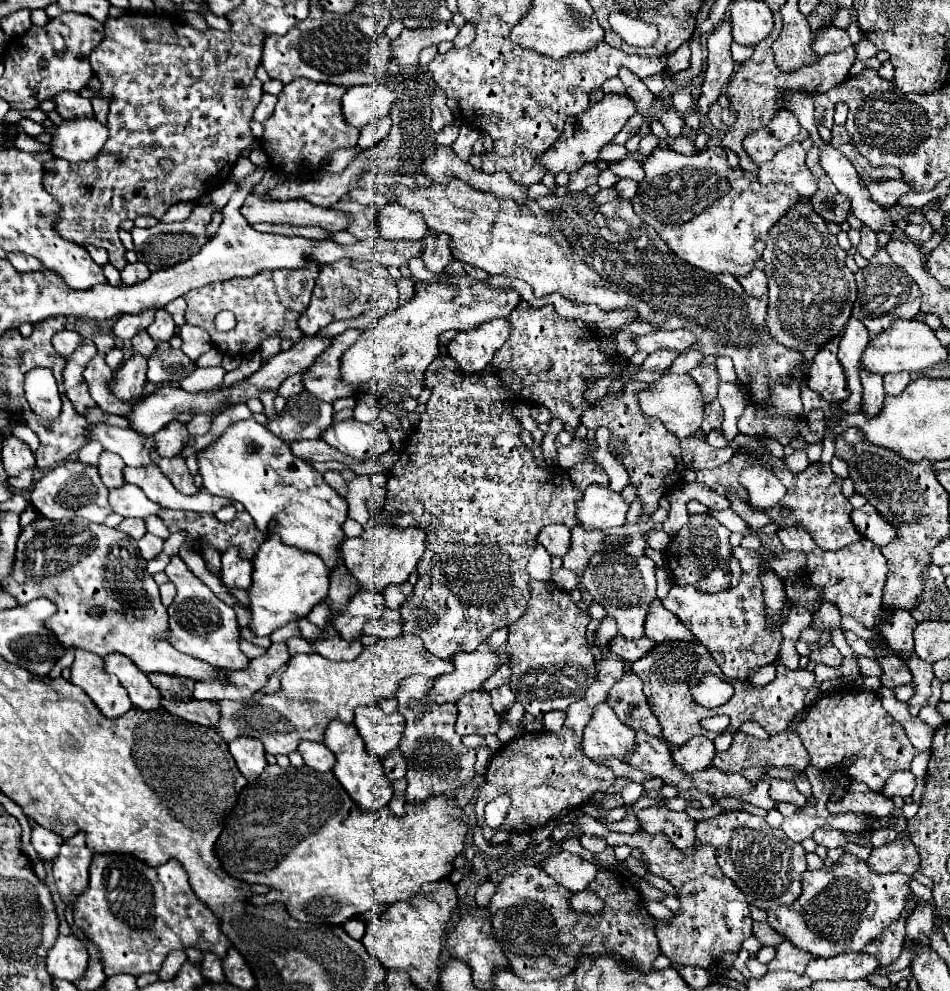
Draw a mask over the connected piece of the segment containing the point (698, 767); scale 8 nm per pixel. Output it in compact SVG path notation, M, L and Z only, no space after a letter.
M699 735L687 741L687 745L675 747L671 751L671 759L685 773L697 773L711 765L711 761L715 759L715 747L705 735Z

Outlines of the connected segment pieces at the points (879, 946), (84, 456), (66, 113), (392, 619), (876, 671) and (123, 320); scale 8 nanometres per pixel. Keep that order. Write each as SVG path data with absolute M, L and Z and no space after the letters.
M905 919L897 921L895 925L889 925L877 939L873 939L863 953L879 957L879 965L881 967L889 967L891 963L895 963L903 951L905 943Z
M89 441L81 451L79 451L79 461L83 461L83 463L93 463L93 465L97 465L97 461L99 461L99 455L103 453L105 449L101 447L101 445L97 445L97 441Z
M59 93L55 95L55 103L59 105L59 113L69 121L75 117L93 117L91 101L83 99L77 93Z
M385 609L385 613L367 623L365 627L365 635L373 635L373 637L399 637L403 627L403 619L401 613L397 609Z
M859 655L857 661L859 661L859 669L861 669L863 675L867 675L867 677L881 677L881 669L879 669L879 663L875 659Z
M149 309L145 313L137 313L137 315L123 315L115 321L115 325L111 327L111 333L123 341L129 341L133 335L137 335L139 331L143 331L151 325L153 313L155 313L155 309Z

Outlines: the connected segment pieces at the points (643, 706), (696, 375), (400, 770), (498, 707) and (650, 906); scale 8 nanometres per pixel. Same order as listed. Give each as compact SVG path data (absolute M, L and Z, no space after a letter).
M625 671L625 675L611 687L607 703L617 713L617 717L631 729L635 731L643 729L649 735L661 737L659 721L651 713L641 689L643 689L641 679L635 673Z
M697 365L695 369L691 369L689 375L699 385L701 393L703 393L703 399L705 399L705 405L711 403L717 397L717 385L719 385L715 365Z
M399 749L391 751L391 753L383 759L383 767L385 767L385 775L387 775L391 781L403 779L405 773L407 773L407 763L405 763L405 757L399 753Z
M503 685L503 687L499 687L499 689L495 689L493 693L491 693L491 699L493 699L493 709L499 713L499 715L503 715L513 703L515 703L515 695L511 693L511 689L509 689L509 685Z
M651 902L645 905L645 909L647 912L655 919L669 921L671 917L675 917L675 913L670 911L665 907L662 903L659 902Z

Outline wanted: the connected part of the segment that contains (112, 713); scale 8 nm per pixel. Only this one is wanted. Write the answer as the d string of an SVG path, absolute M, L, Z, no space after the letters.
M83 649L75 651L71 681L91 697L105 717L115 719L133 707L119 679L111 677L111 673L103 673L103 657L95 653Z

